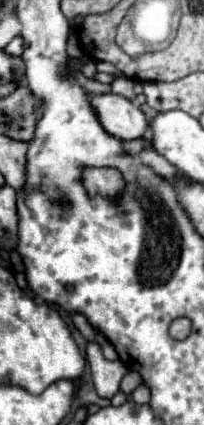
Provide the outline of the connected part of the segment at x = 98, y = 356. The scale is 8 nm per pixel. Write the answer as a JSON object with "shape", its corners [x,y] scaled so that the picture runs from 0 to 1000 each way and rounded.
{"shape":[[[471,805],[431,809],[422,842],[431,842],[431,856],[441,856],[451,899],[461,899],[480,932],[549,936],[588,918],[588,894],[627,875],[627,866],[588,847],[569,847],[569,852],[520,847]]]}

